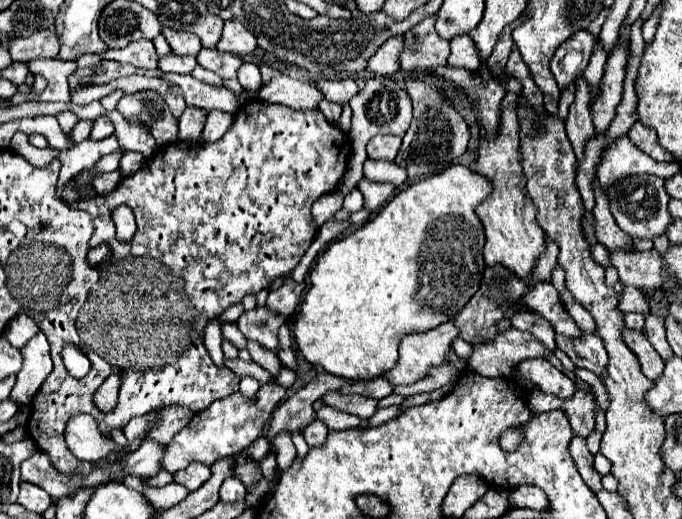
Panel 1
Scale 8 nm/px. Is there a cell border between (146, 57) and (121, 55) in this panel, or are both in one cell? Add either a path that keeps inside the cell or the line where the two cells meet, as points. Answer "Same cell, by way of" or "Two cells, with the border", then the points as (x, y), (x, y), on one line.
Same cell, by way of (136, 63), (123, 56)

